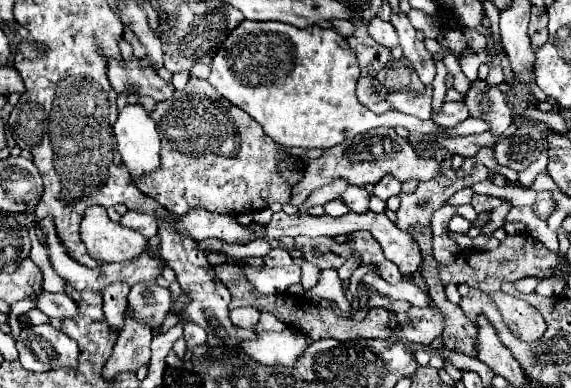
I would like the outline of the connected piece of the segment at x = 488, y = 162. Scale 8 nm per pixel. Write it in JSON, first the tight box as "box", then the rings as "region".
{"box":[475,146,507,174],"region":[[[483,146],[481,152],[475,156],[475,160],[479,160],[481,164],[485,164],[487,168],[491,168],[491,170],[495,170],[495,172],[499,172],[499,174],[505,174],[505,172],[507,172],[507,168],[499,168],[499,166],[495,164],[495,158],[493,158],[493,152],[489,150],[489,146]]]}

